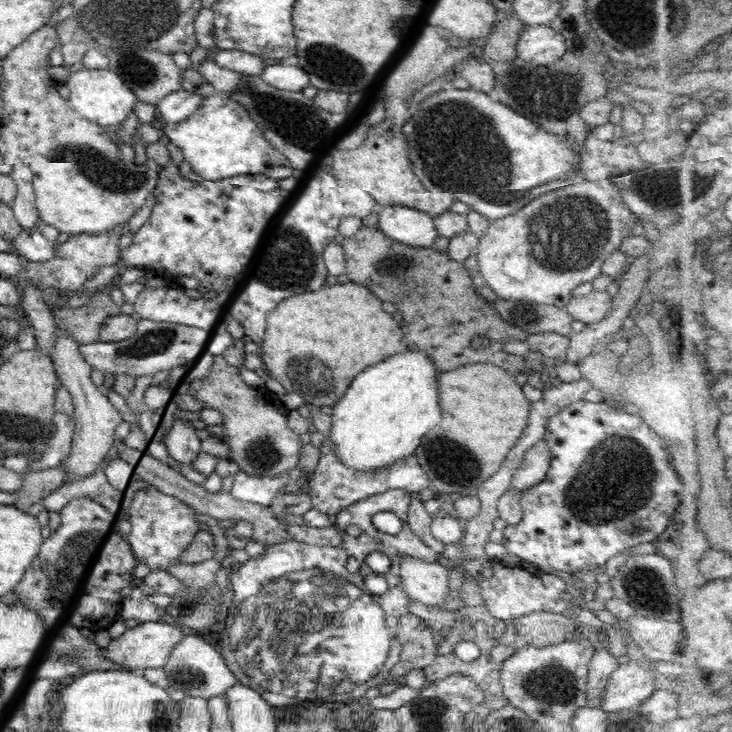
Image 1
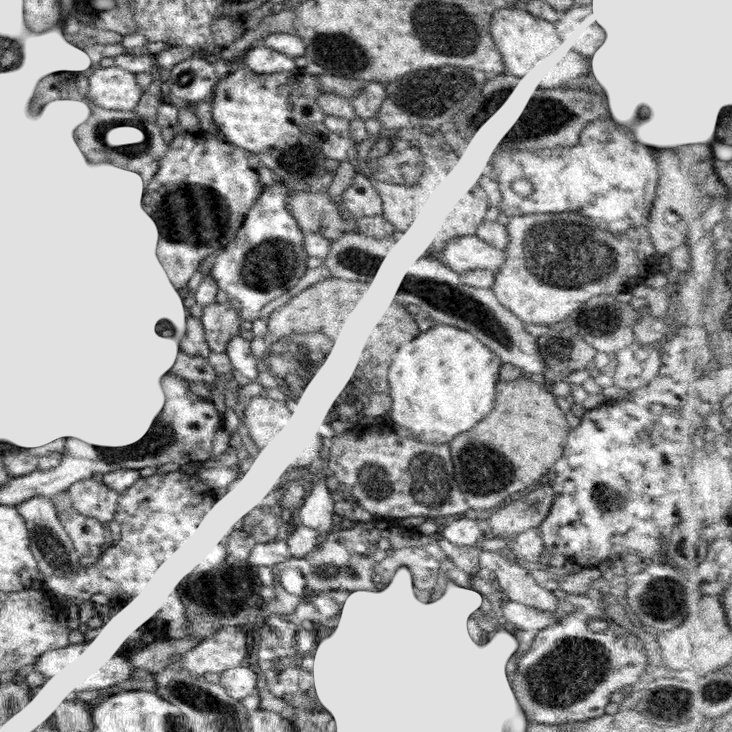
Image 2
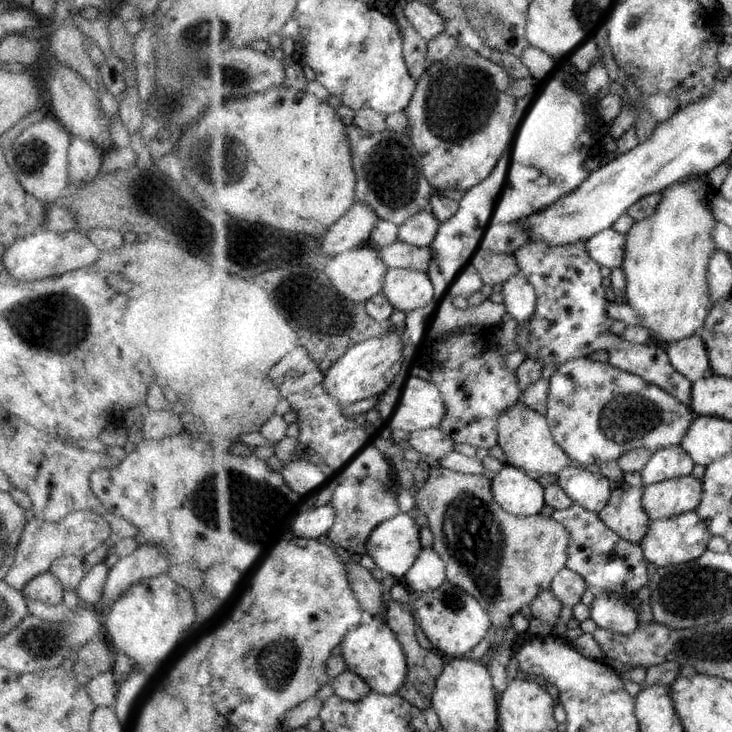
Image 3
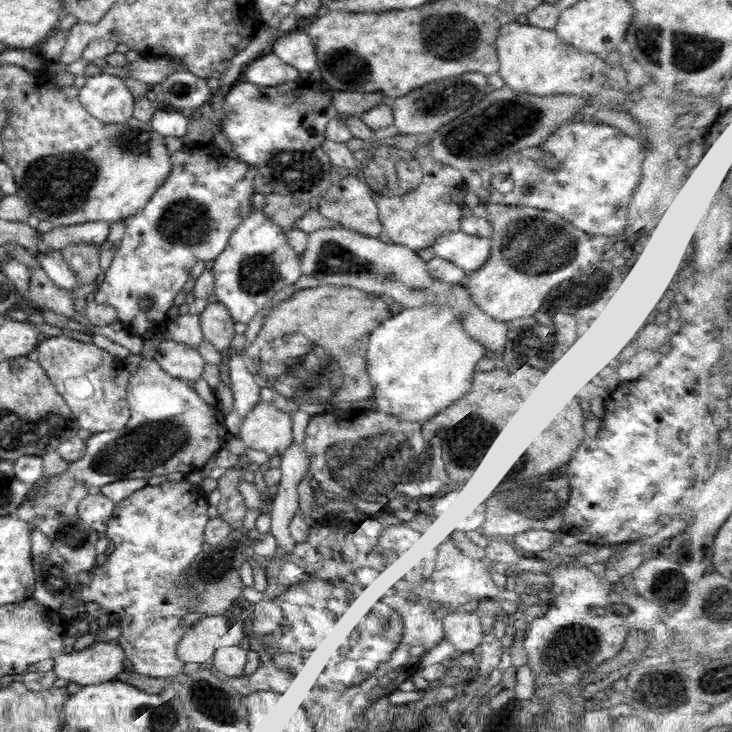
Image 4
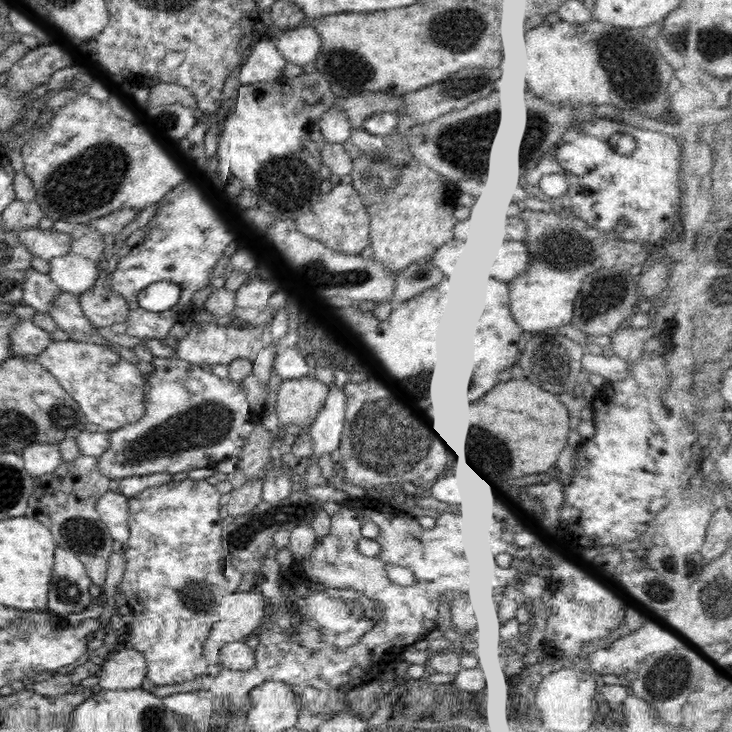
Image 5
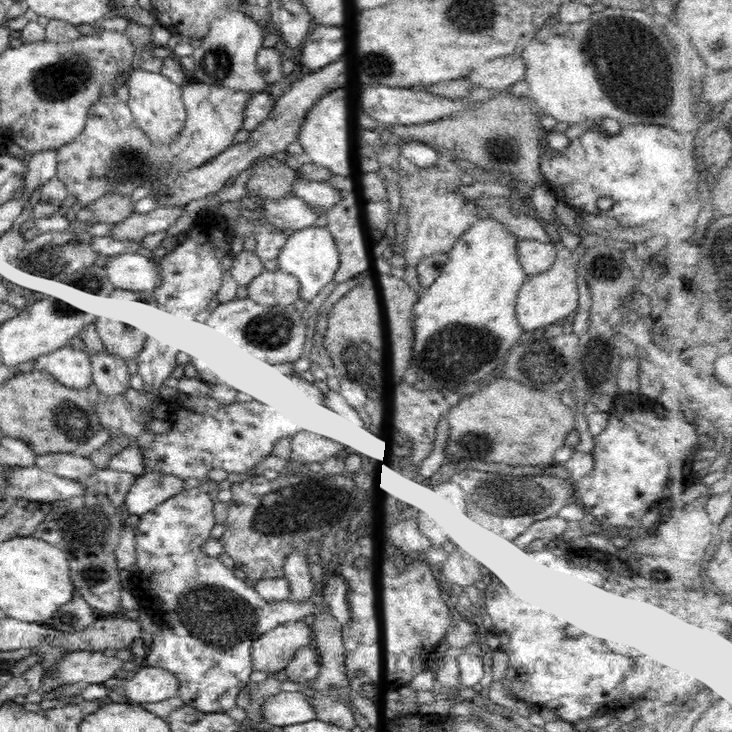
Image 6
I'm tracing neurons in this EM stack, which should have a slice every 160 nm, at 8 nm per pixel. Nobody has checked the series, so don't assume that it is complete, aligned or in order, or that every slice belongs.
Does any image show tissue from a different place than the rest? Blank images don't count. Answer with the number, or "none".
3

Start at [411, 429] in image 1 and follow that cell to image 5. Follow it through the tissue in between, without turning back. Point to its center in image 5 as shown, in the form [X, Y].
[418, 353]

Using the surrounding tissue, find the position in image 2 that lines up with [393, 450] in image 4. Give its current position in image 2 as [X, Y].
[423, 460]

